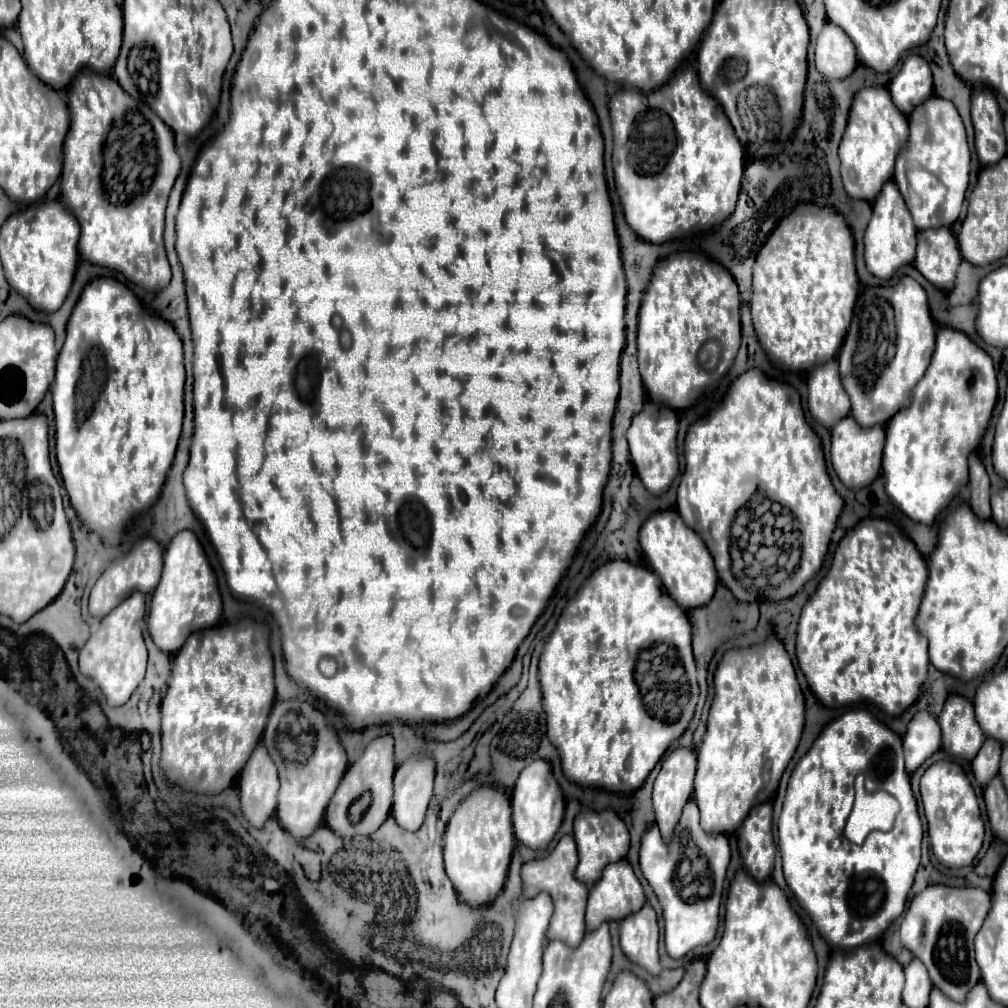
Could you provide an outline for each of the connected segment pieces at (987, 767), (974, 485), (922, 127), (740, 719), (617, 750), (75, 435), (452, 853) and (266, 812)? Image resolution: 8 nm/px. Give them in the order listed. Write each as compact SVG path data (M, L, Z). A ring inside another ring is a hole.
M986 739L982 749L978 751L978 755L972 761L972 771L976 781L984 787L996 773L998 773L998 765L1000 765L1000 753L1002 753L1002 743L996 739Z
M970 453L970 507L978 517L990 519L990 479L976 453Z
M932 95L908 115L908 121L910 143L896 157L894 181L918 229L952 225L960 215L970 173L970 149L960 113L952 101Z
M768 637L764 643L752 647L726 651L714 673L714 691L714 701L706 723L708 729L702 739L702 747L698 747L694 797L700 807L700 825L704 831L732 833L740 827L752 805L770 801L776 793L778 781L802 735L804 695L798 685L792 659L776 637Z
M622 559L608 561L586 579L574 599L564 607L556 629L552 631L540 657L540 685L548 721L548 739L558 747L564 775L570 781L584 787L602 787L618 793L636 791L664 755L668 745L686 731L692 715L680 715L674 723L664 723L650 717L644 709L640 689L634 681L634 665L640 649L654 643L666 643L678 649L694 695L698 685L694 683L696 667L690 647L690 621L686 611L680 609L676 601L664 591L660 577L656 577L656 573L646 567L632 565L630 561Z
M96 277L92 279L72 315L70 315L70 321L66 325L66 341L64 341L64 347L62 347L58 355L58 365L56 365L56 379L52 383L52 401L53 410L56 413L56 457L58 457L58 465L60 465L60 475L62 475L62 483L68 491L68 497L70 497L70 503L72 507L76 509L80 521L90 527L92 531L96 531L106 543L112 543L112 545L118 545L120 543L120 535L126 527L126 523L138 515L140 511L148 509L154 505L154 501L158 499L160 495L160 489L162 489L162 483L166 479L166 473L172 465L172 459L174 459L174 453L176 453L178 441L182 432L182 424L184 417L184 384L186 380L186 373L184 363L182 363L182 341L176 333L176 329L164 321L162 317L158 315L152 315L150 313L150 329L146 327L146 309L140 305L138 297L124 285L120 283L118 279L112 279L112 277ZM86 368L95 368L95 375L98 372L102 372L106 375L106 382L102 387L101 392L95 399L92 396L92 388L94 385L94 378L91 377L93 373L86 370Z
M478 785L454 811L444 835L444 867L458 897L472 905L492 903L502 889L514 849L508 795L492 785Z
M260 741L252 751L248 765L240 773L238 785L242 813L252 827L260 829L260 825L264 825L264 821L274 815L278 793L276 765L270 759L264 741Z

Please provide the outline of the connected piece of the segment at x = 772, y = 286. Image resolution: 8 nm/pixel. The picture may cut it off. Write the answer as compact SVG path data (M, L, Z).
M812 203L796 205L796 209L792 209L792 213L770 233L754 265L754 293L750 309L758 341L764 351L768 351L768 359L790 371L806 371L828 361L828 357L836 357L852 319L858 287L860 281L854 267L854 237L844 217L834 207L818 207Z

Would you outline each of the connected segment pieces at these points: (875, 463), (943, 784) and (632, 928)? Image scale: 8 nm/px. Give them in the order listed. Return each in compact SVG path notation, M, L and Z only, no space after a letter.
M852 415L842 417L832 427L832 467L840 481L850 489L870 485L880 475L880 461L884 453L884 425L860 427Z
M936 761L924 771L920 779L920 789L924 815L928 821L928 837L936 859L946 867L970 865L982 847L984 819L980 815L978 797L966 773L954 761Z
M646 903L638 913L630 913L620 921L620 947L628 959L658 975L658 921L656 911Z

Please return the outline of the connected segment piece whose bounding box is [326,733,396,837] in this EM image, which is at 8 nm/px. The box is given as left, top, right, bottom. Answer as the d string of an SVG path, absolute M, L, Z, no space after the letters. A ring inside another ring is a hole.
M380 735L376 739L372 739L368 743L368 747L364 749L364 753L360 755L360 759L348 767L346 775L342 777L328 809L326 809L326 823L328 827L332 827L340 837L354 837L354 835L370 835L372 831L376 831L382 821L388 817L390 807L392 807L392 777L396 771L396 761L394 761L394 739L392 735ZM370 791L372 793L372 803L366 809L366 813L362 815L362 819L358 823L352 823L348 819L348 807L352 805L352 801L356 801L362 793Z

